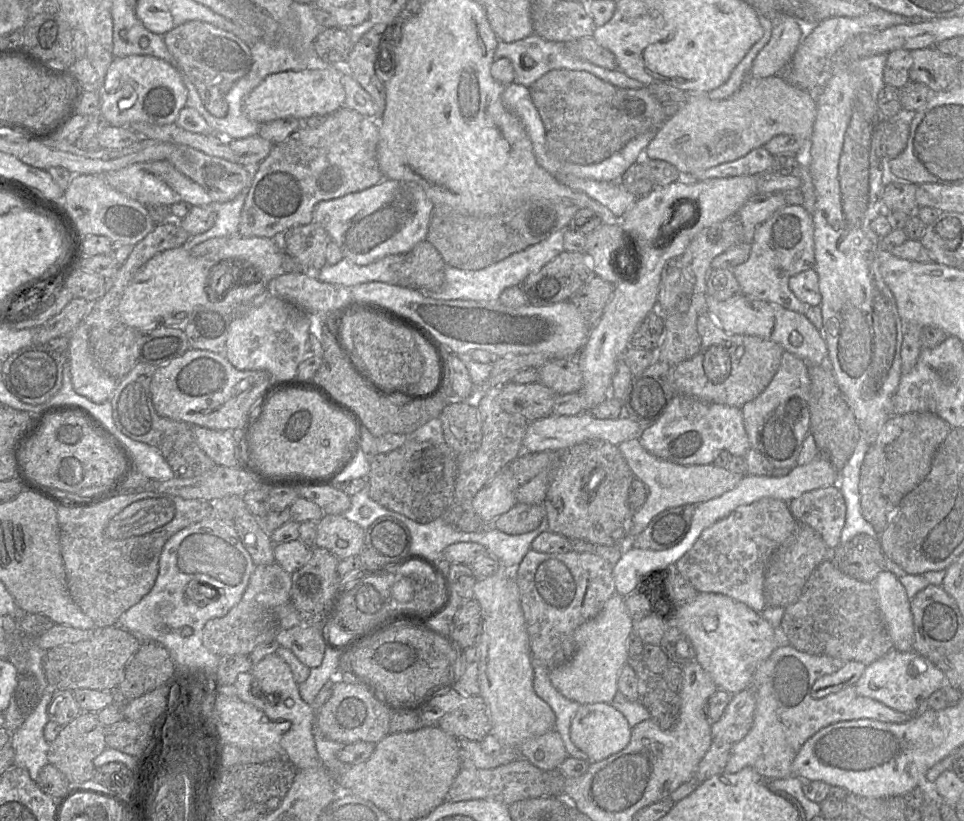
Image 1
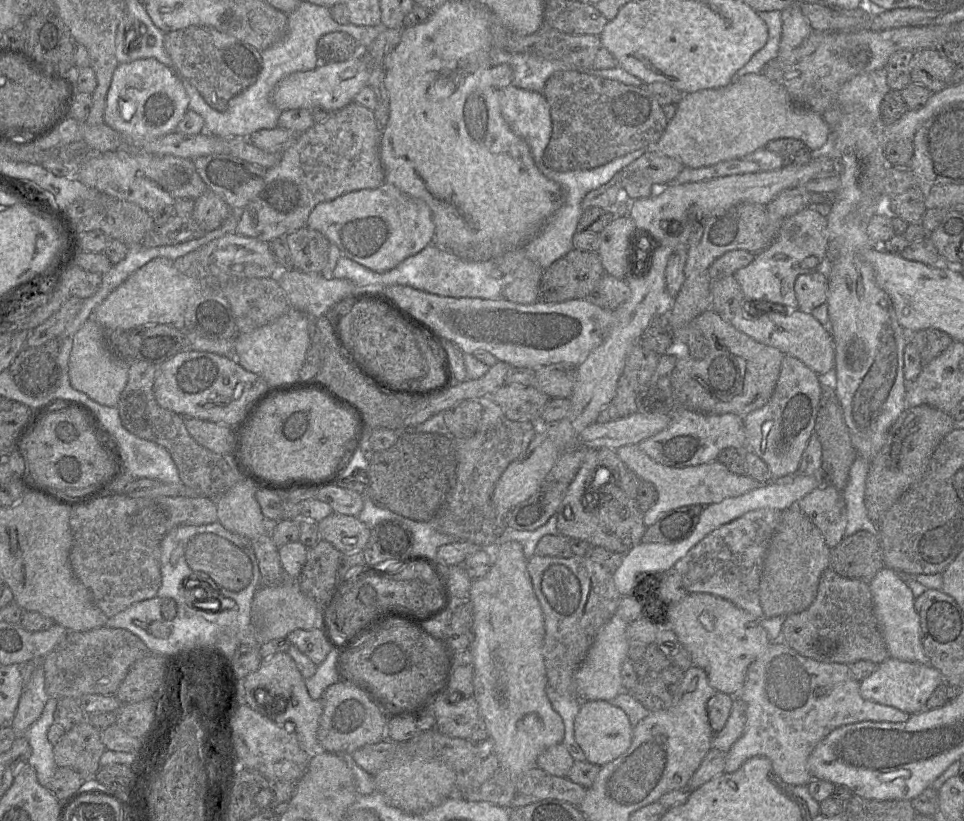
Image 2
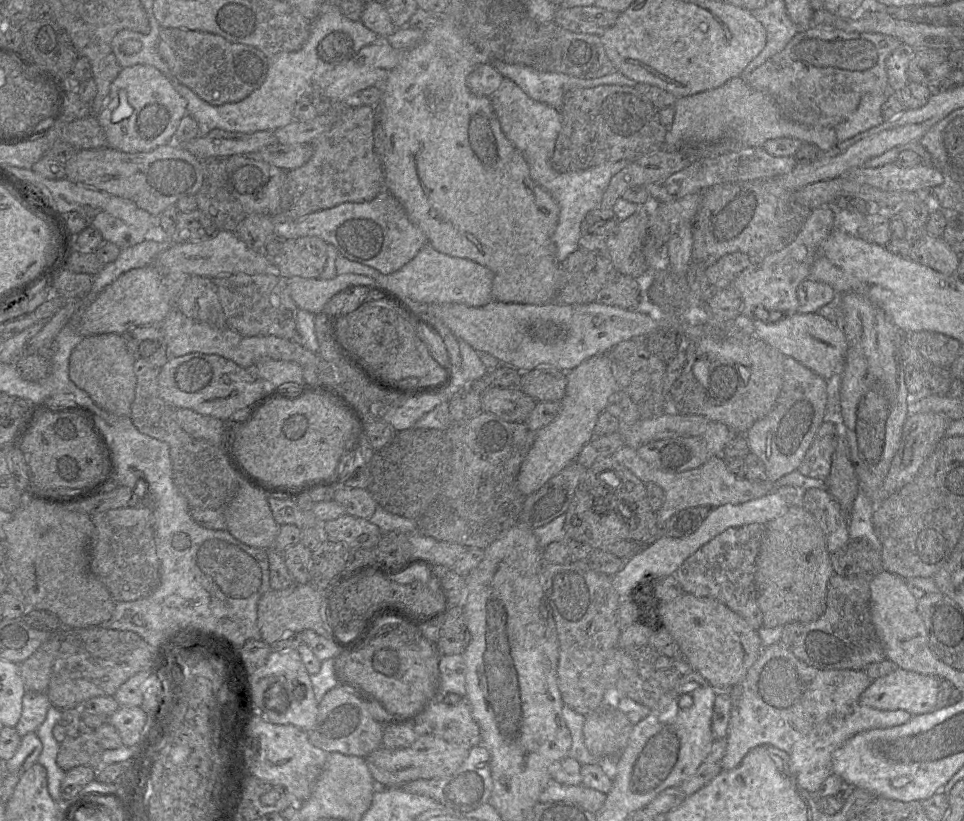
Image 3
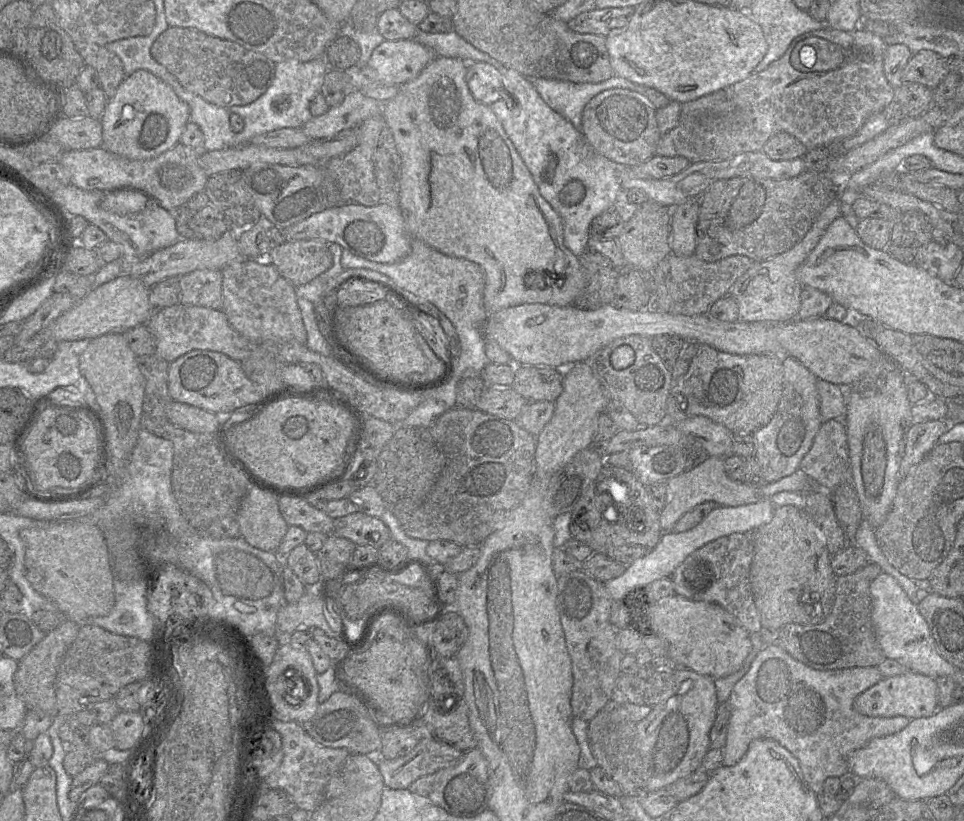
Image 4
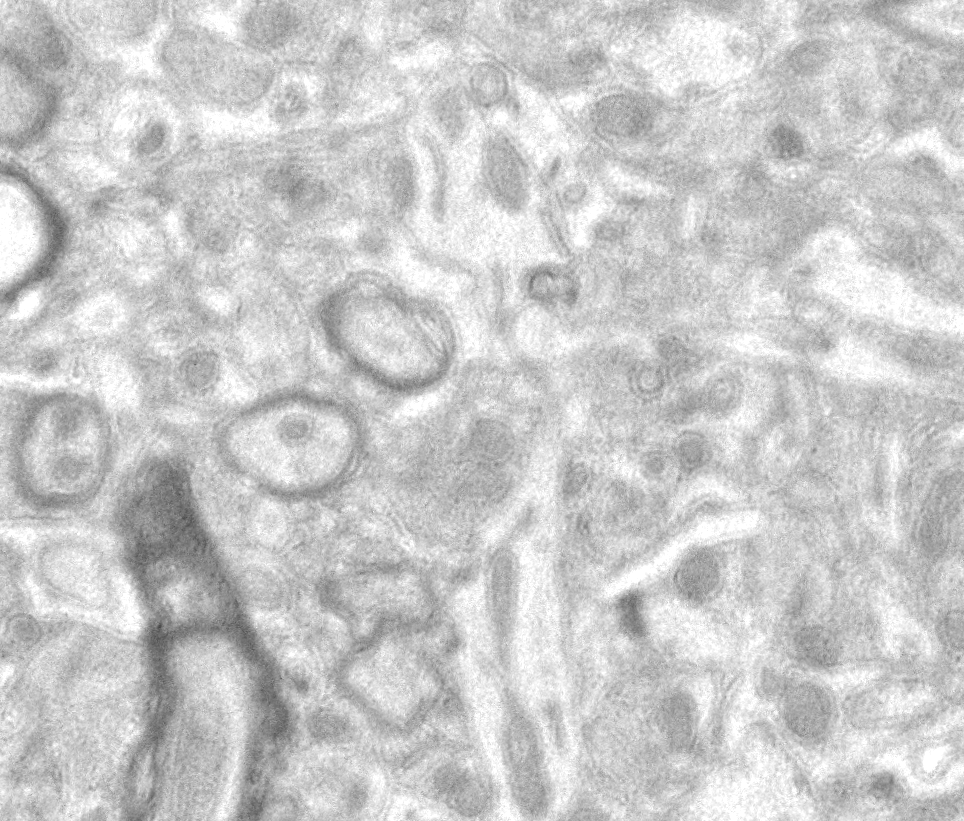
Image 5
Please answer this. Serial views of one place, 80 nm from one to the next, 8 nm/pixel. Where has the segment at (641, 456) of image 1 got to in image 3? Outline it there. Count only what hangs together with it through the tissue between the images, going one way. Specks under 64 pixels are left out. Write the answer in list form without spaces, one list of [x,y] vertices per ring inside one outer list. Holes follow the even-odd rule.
[[[630,446],[620,448],[612,457],[645,484],[654,483],[663,489],[665,496],[664,503],[656,512],[658,528],[662,527],[674,514],[687,508],[698,506],[715,508],[725,504],[742,504],[778,490],[775,489],[774,483],[769,480],[758,482],[735,476],[729,470],[727,461],[722,455],[711,458],[698,468],[679,473],[665,472],[650,466],[639,457],[636,448]]]

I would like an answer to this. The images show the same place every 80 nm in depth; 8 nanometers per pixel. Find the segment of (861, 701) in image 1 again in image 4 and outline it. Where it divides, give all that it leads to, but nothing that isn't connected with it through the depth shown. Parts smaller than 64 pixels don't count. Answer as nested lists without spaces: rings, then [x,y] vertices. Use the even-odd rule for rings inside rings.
[[[776,643],[765,644],[730,694],[730,719],[722,765],[735,765],[745,755],[751,741],[773,739],[799,760],[805,781],[817,795],[821,794],[827,778],[850,774],[848,758],[855,750],[874,738],[895,734],[910,723],[911,719],[905,716],[871,717],[855,710],[855,698],[882,678],[877,666],[819,670],[793,658]]]

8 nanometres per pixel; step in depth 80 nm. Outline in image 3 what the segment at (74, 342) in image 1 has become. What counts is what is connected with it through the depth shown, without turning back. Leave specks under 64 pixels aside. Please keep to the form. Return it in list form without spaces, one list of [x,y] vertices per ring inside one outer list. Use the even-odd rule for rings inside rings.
[[[105,333],[85,336],[73,349],[69,359],[69,378],[102,409],[118,416],[129,416],[135,397],[136,376],[133,370],[134,357],[126,348],[121,334]]]

